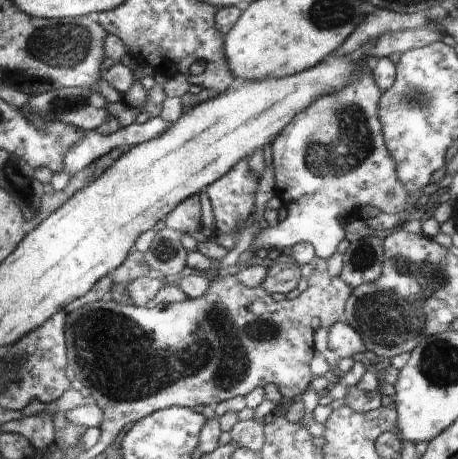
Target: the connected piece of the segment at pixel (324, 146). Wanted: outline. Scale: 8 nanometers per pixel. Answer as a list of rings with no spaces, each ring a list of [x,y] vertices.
[[[366,60],[365,67],[361,65],[353,81],[347,83],[347,87],[343,87],[341,91],[323,95],[321,99],[313,101],[311,107],[293,117],[293,121],[281,129],[281,133],[272,141],[275,191],[288,208],[288,215],[285,221],[279,222],[275,227],[267,226],[255,235],[249,249],[252,248],[255,252],[262,248],[288,252],[298,242],[306,242],[314,248],[316,258],[328,260],[337,252],[338,245],[344,239],[345,227],[341,227],[339,215],[351,215],[365,206],[376,207],[387,214],[399,214],[413,209],[414,205],[409,203],[411,195],[397,175],[397,161],[389,153],[383,138],[383,127],[379,119],[382,93],[375,85],[370,64],[372,62]]]

